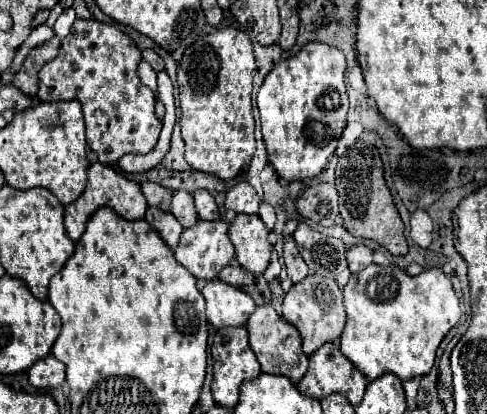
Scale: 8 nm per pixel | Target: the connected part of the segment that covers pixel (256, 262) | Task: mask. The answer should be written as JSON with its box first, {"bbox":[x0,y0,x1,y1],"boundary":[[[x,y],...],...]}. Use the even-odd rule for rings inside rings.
{"bbox":[229,214,271,274],"boundary":[[[237,214],[229,226],[229,238],[235,246],[235,258],[241,268],[263,274],[269,266],[271,244],[267,240],[269,230],[259,220],[259,216]]]}

